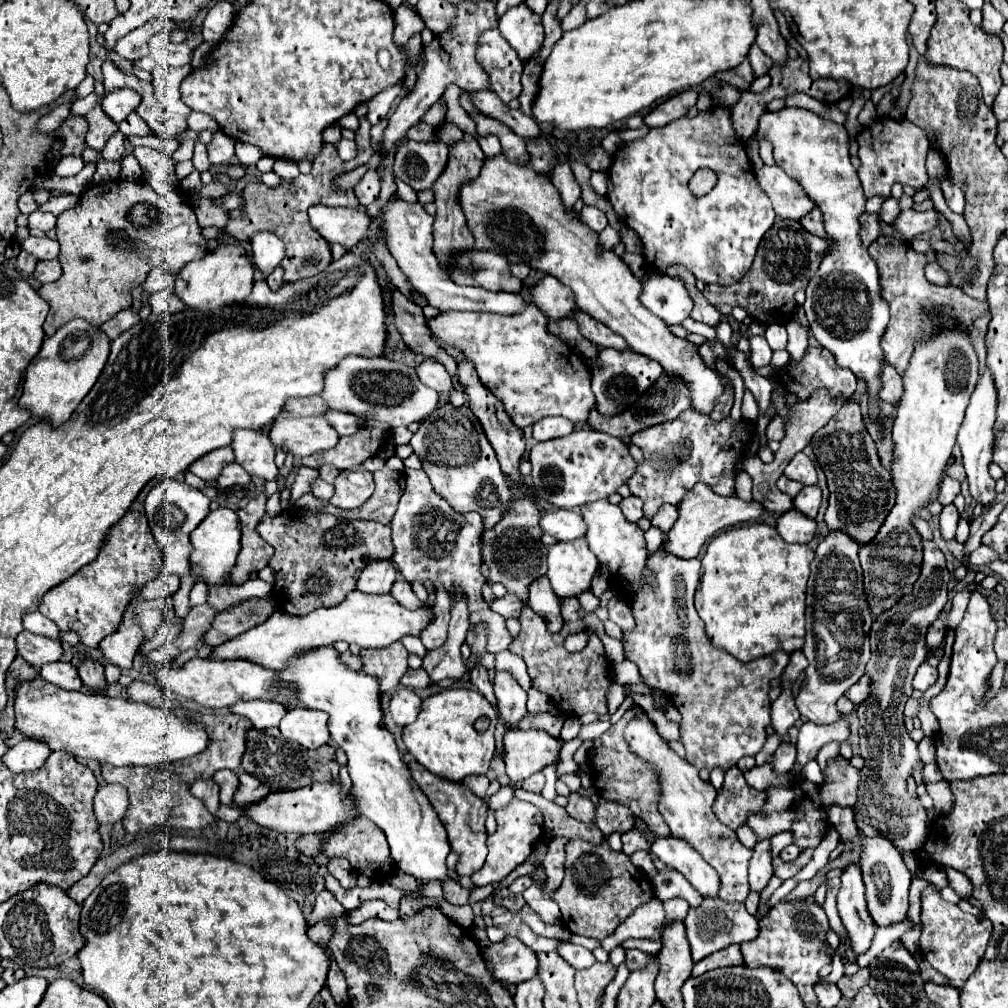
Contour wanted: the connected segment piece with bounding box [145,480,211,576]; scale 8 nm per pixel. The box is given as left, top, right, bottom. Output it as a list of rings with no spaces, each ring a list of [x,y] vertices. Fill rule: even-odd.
[[[163,480],[159,482],[145,498],[145,514],[147,514],[147,520],[149,520],[149,526],[153,530],[153,536],[157,540],[157,546],[159,550],[163,552],[167,546],[173,546],[173,568],[167,568],[171,570],[173,574],[177,576],[191,576],[191,570],[189,570],[189,556],[191,556],[191,540],[189,540],[189,534],[201,524],[201,520],[209,514],[209,506],[211,506],[211,498],[207,498],[199,488],[193,488],[185,482],[177,482],[177,480]]]

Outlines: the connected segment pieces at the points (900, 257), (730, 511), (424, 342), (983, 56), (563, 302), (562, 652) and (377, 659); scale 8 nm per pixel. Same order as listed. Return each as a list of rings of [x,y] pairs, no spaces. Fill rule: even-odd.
[[[875,240],[867,250],[879,266],[881,282],[883,282],[883,298],[889,302],[889,310],[891,310],[891,320],[885,330],[881,348],[885,352],[885,362],[889,362],[899,374],[907,370],[913,346],[921,336],[931,336],[935,332],[943,332],[955,326],[963,326],[971,330],[973,320],[989,312],[987,300],[977,300],[967,296],[961,286],[941,288],[931,284],[925,278],[927,256],[915,252],[907,242],[897,240],[897,244],[891,244],[891,242]]]
[[[695,484],[693,490],[689,490],[679,504],[679,520],[667,532],[667,550],[679,558],[695,558],[701,552],[703,544],[707,544],[715,532],[737,526],[741,522],[757,520],[763,512],[763,504],[759,504],[757,500],[747,502],[739,496],[715,496],[715,492],[707,488],[707,484]]]
[[[399,290],[393,292],[393,310],[395,310],[395,324],[397,324],[397,330],[401,332],[405,344],[425,356],[425,358],[433,358],[433,360],[439,360],[447,372],[451,376],[455,376],[457,372],[457,364],[455,360],[433,340],[433,336],[429,334],[429,328],[427,328],[427,320],[423,316],[423,310],[407,300]]]
[[[937,8],[937,22],[927,40],[925,60],[933,66],[949,66],[955,70],[971,72],[983,90],[983,100],[987,106],[993,106],[1003,81],[1000,65],[1003,62],[1004,47],[999,38],[985,34],[979,26],[971,24],[969,8]]]
[[[545,276],[531,288],[533,304],[537,304],[545,316],[563,318],[569,316],[575,308],[575,294],[571,288],[563,286],[555,276]]]
[[[575,602],[575,612],[569,612],[569,626],[563,626],[561,632],[551,634],[547,632],[545,620],[535,614],[531,608],[523,608],[519,622],[521,632],[511,642],[509,652],[521,656],[527,664],[533,688],[547,694],[553,704],[565,714],[565,716],[581,716],[587,712],[607,714],[607,692],[611,686],[611,664],[605,656],[605,648],[597,636],[589,636],[587,646],[581,652],[567,652],[564,642],[569,634],[577,634],[585,630],[583,620],[579,620],[579,602]]]
[[[395,642],[381,650],[361,650],[361,672],[367,672],[369,676],[375,676],[379,680],[379,692],[381,696],[395,690],[399,684],[399,678],[403,672],[407,672],[407,658],[409,652],[401,642]]]

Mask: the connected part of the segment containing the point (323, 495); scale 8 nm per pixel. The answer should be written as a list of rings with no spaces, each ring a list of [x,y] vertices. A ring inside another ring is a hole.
[[[317,478],[311,484],[311,494],[317,496],[317,498],[321,498],[321,500],[331,500],[331,496],[335,494],[335,488],[333,488],[333,484],[327,484],[321,478]]]

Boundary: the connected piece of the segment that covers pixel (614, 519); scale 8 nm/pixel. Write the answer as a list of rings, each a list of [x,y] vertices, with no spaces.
[[[599,500],[593,504],[581,506],[581,516],[587,524],[585,538],[589,542],[589,548],[599,558],[599,562],[609,568],[611,590],[615,594],[619,594],[625,600],[633,600],[635,592],[639,592],[641,588],[643,578],[649,584],[655,584],[655,574],[647,570],[649,554],[647,554],[647,544],[645,544],[645,532],[637,524],[627,522],[619,506],[613,506],[607,500]]]

